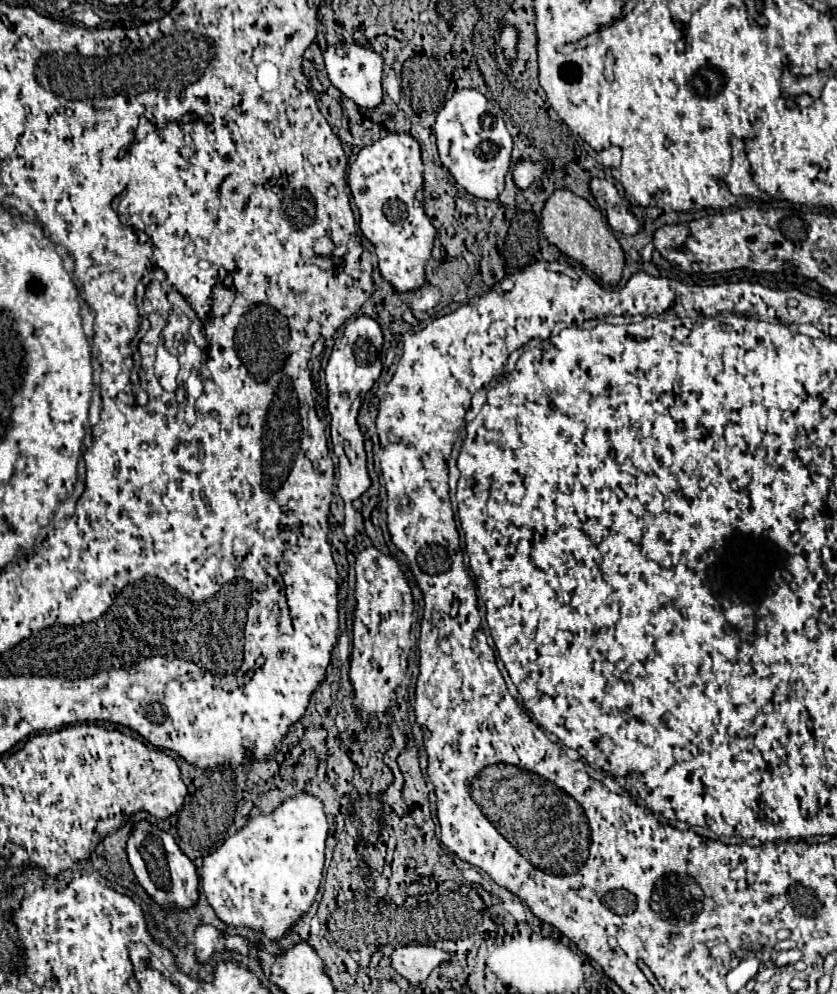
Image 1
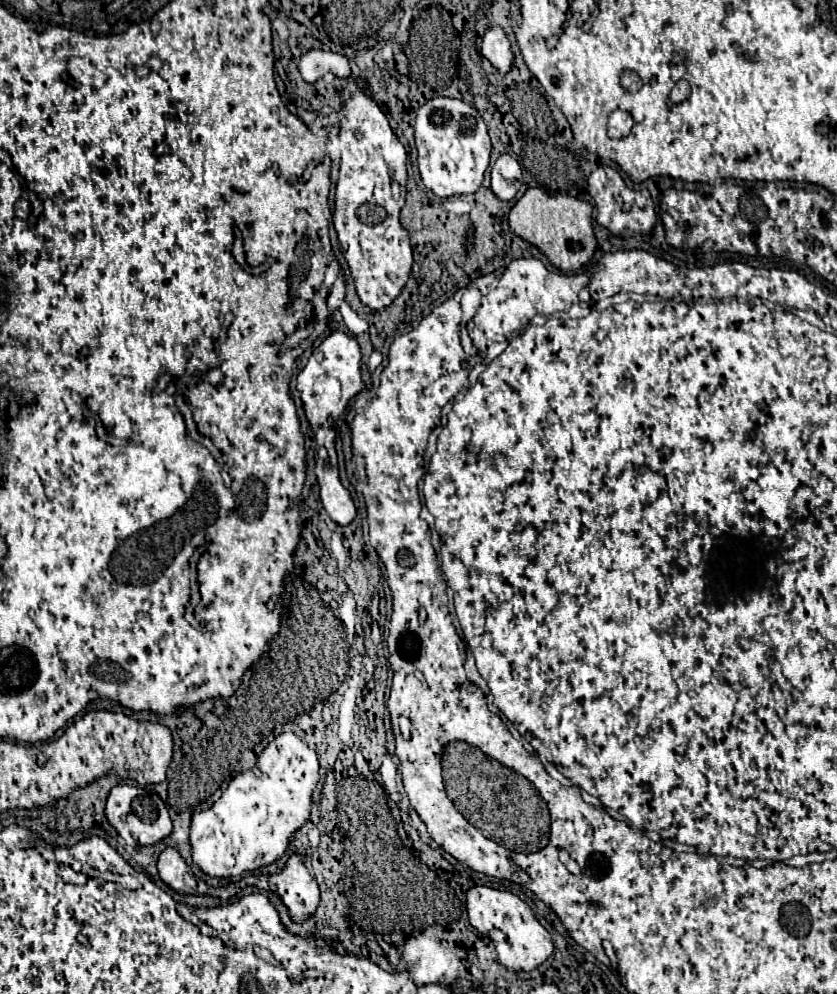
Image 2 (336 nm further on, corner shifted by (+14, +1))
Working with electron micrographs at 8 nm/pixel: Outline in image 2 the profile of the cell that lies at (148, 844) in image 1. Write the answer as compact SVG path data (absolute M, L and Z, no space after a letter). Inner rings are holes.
M127 783L115 785L107 797L105 815L107 815L109 823L117 829L117 833L131 847L153 845L157 841L161 841L163 837L167 837L173 827L167 805L163 803L163 799L155 791L151 791L147 787L139 787L139 785L127 785Z

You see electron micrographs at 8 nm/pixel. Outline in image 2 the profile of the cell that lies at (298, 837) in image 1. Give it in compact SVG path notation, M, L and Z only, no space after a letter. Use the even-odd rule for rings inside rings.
M285 731L277 735L257 757L251 771L243 771L229 781L227 791L205 811L195 811L191 817L191 849L193 861L209 877L235 877L243 871L253 871L277 861L289 845L291 835L309 819L311 793L319 781L317 753L303 743L295 733Z

